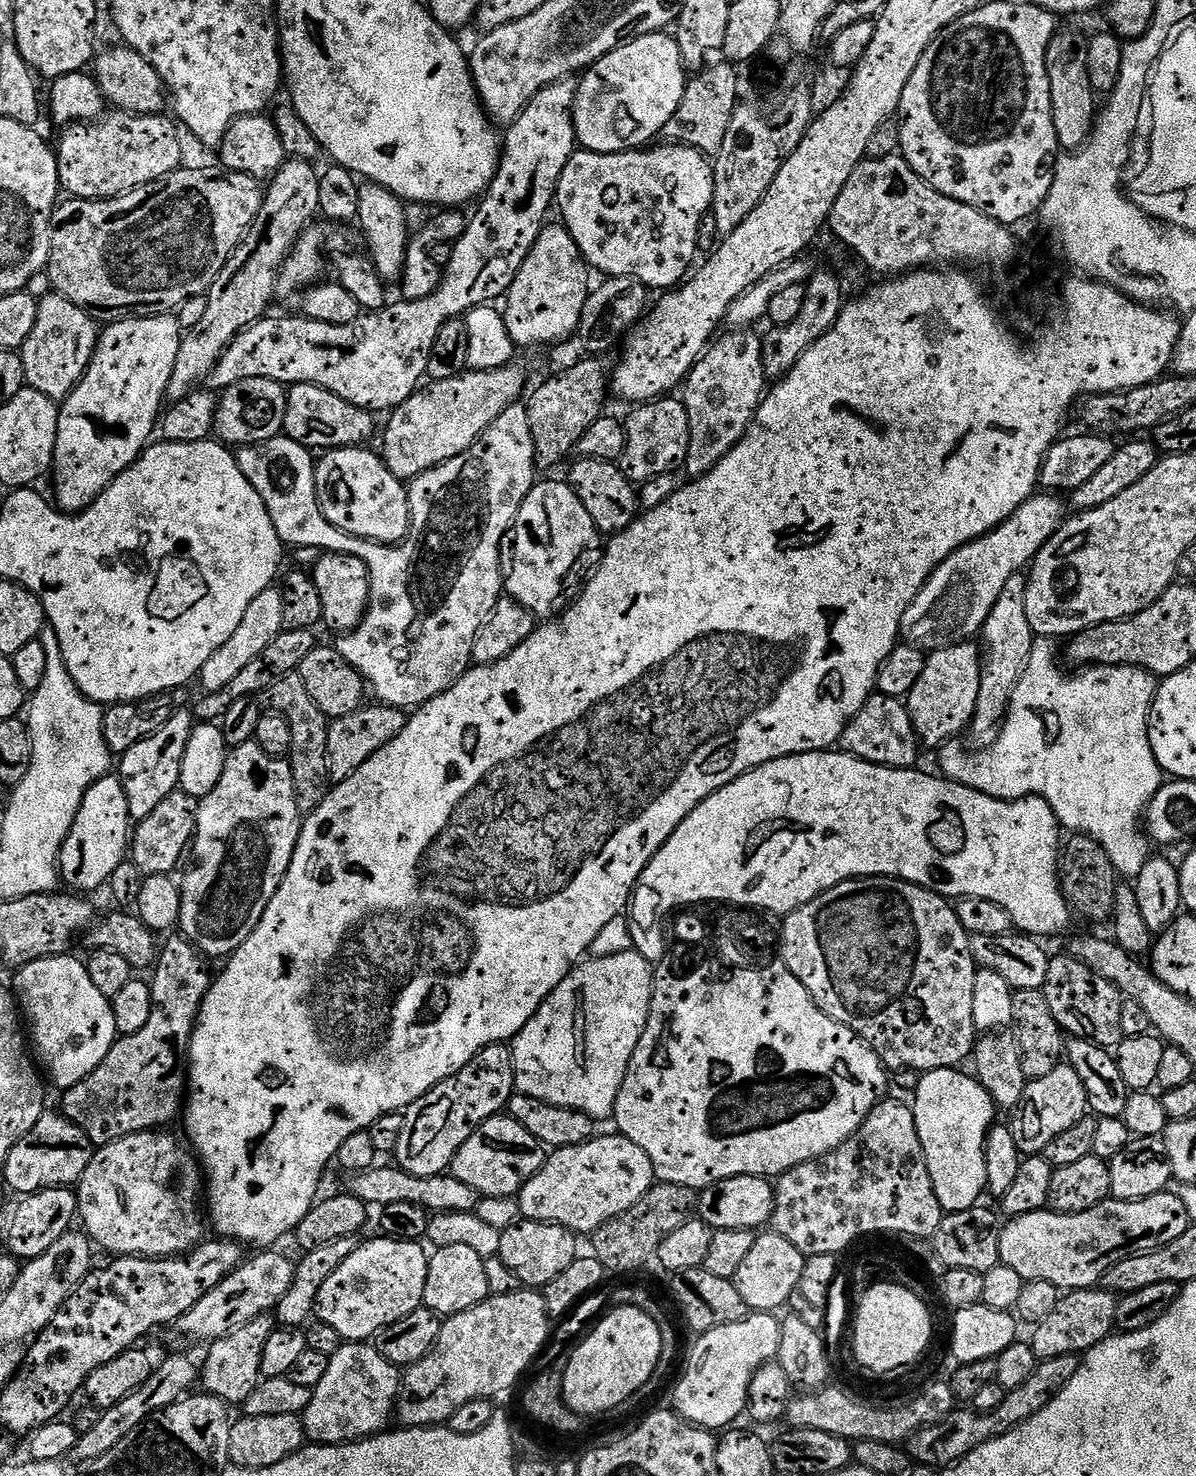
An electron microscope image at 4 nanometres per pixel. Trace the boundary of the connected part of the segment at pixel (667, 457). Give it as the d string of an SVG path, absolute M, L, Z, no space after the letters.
M661 398L645 402L631 409L632 417L626 420L624 454L618 463L626 478L642 486L647 480L658 478L667 472L676 472L694 451L690 414L680 398Z

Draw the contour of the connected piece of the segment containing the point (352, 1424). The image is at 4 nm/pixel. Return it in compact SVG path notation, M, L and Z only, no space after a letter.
M344 1342L334 1355L328 1357L326 1375L322 1382L312 1389L312 1397L302 1414L304 1435L313 1445L354 1444L358 1440L367 1440L370 1436L379 1436L394 1420L394 1413L400 1399L402 1372L397 1365L391 1364L376 1347L368 1342Z

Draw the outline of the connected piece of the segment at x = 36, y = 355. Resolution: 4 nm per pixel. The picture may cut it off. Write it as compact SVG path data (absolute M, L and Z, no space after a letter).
M59 294L43 297L38 303L38 322L34 322L34 330L30 330L22 349L27 387L55 401L67 397L84 379L97 339L97 321L85 309Z

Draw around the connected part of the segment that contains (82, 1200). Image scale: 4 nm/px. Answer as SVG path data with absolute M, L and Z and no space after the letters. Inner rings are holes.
M168 1130L139 1132L97 1147L89 1155L86 1170L80 1176L78 1187L75 1189L78 1220L79 1223L84 1223L83 1231L99 1247L101 1244L106 1251L113 1252L113 1257L116 1258L122 1256L163 1258L174 1256L174 1250L183 1250L185 1253L197 1247L205 1239L206 1216L203 1211L197 1216L190 1214L194 1212L194 1202L202 1202L202 1168L198 1162L190 1162L193 1153L185 1148L168 1133ZM178 1170L184 1176L188 1176L188 1204L180 1204L184 1200L180 1200L170 1190L170 1180Z

